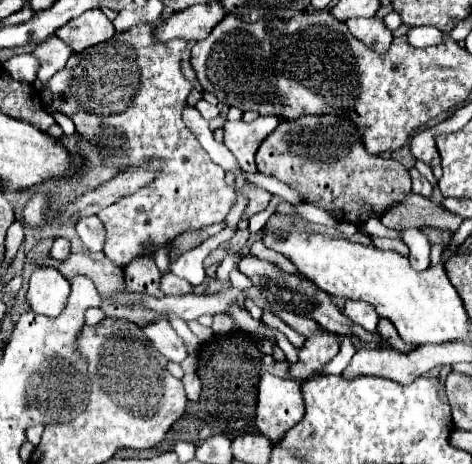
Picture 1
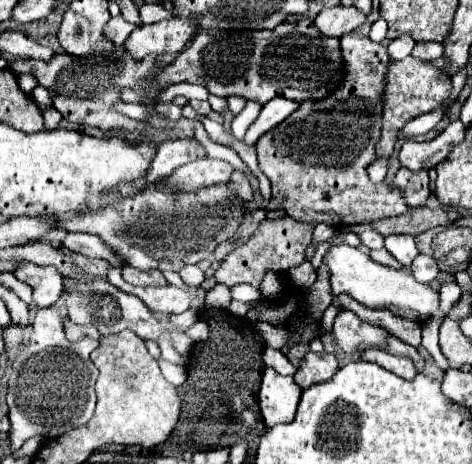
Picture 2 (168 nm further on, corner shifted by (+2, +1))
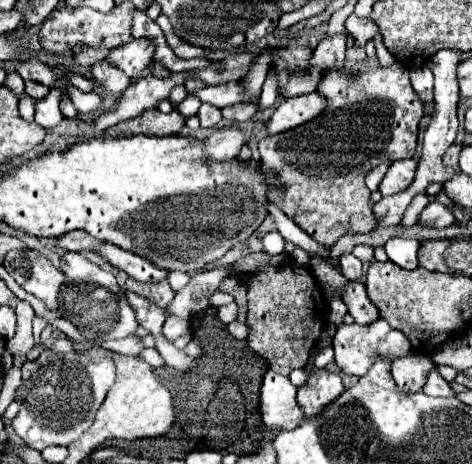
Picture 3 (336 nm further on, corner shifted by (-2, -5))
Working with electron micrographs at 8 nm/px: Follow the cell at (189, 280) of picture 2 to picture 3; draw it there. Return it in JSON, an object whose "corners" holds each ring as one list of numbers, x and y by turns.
{"corners":[[173,271,169,273,168,281,174,291,180,291,190,281,190,275,186,275,186,273,180,271]]}

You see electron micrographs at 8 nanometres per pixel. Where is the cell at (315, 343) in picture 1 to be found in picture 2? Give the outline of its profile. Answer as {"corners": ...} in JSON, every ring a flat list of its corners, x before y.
{"corners":[[306,353,296,375,294,381,302,387,308,389,310,385,322,383,322,381,330,381,330,377,338,371,338,361,334,355,330,353]]}

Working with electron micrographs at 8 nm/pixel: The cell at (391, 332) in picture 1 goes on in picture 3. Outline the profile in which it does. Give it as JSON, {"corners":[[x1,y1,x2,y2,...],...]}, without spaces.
{"corners":[[348,283,340,289,340,297,348,307,348,313,354,317,360,325,370,325,374,319,378,319,378,309,370,303,366,295,366,287,362,283]]}

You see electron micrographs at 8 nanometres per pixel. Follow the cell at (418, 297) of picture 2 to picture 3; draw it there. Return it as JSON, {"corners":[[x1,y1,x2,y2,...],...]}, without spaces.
{"corners":[[352,253,340,255,340,273,348,279,348,281,362,281,362,263,360,259,356,259]]}

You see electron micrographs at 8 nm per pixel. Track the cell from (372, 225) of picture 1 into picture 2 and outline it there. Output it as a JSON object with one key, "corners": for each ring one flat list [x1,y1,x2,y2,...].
{"corners":[[360,223,360,225,350,225,350,227,346,227,344,229,346,233,356,233,356,235,360,235,360,239,362,239,362,245,366,245,368,249,382,249,384,247,384,237,380,235,380,233,376,233,372,227,370,227,370,223]]}

